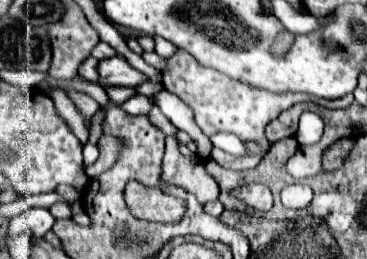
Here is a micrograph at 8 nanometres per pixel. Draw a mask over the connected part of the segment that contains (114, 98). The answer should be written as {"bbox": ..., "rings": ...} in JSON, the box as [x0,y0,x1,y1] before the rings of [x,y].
{"bbox":[106,86,136,106],"rings":[[[116,86],[116,88],[108,88],[106,94],[108,94],[110,104],[120,106],[120,104],[124,104],[128,98],[132,98],[132,96],[136,94],[136,90],[134,90],[134,88],[122,88],[122,86]]]}

